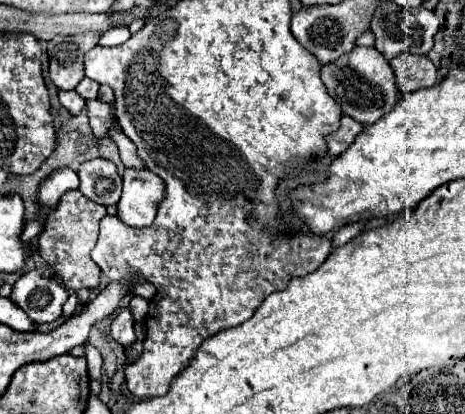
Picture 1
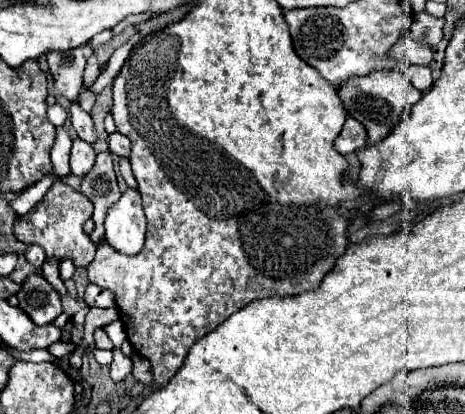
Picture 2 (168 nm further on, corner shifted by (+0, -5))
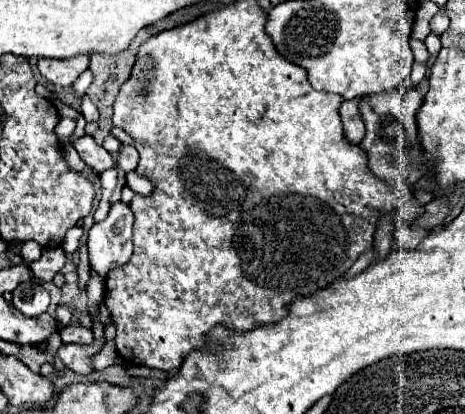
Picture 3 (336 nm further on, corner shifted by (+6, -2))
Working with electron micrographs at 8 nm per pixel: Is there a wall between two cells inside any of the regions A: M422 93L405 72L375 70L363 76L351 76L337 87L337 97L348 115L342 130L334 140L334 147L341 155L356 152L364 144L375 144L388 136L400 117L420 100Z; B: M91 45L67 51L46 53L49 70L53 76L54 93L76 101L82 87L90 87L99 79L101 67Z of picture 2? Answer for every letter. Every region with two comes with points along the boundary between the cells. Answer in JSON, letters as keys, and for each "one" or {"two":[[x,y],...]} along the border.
{"A":{"two":[[348,117],[356,119],[364,128],[366,143]]},"B":{"two":[[93,55],[86,61],[83,68],[82,80],[84,86]]}}

